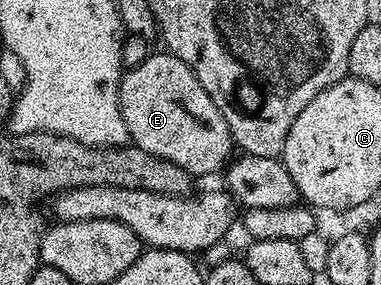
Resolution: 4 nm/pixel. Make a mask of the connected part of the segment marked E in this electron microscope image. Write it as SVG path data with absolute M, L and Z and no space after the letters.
M167 50L159 51L121 75L120 109L129 141L158 158L166 158L166 162L174 162L174 166L182 166L193 178L219 173L234 156L230 126L214 106L214 98L202 90L202 82L194 78L190 66Z

